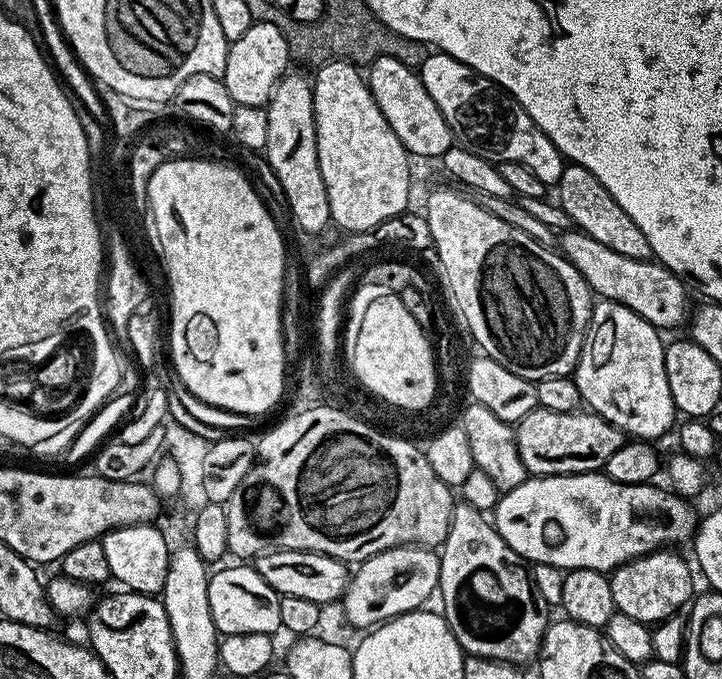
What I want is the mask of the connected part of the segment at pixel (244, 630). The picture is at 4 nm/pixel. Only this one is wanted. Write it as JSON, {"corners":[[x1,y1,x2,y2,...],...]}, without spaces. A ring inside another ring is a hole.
{"corners":[[240,562,237,568,224,568,221,572,213,571,208,578,210,594,210,614,214,618,217,633,230,634,266,634,272,636,281,631,278,618,278,602,280,593,275,592,258,574,255,567]]}

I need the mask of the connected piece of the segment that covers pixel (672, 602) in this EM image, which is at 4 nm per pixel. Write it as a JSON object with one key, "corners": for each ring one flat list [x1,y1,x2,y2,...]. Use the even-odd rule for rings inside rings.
{"corners":[[661,550,659,552,650,552,646,556,638,556,636,559,631,560,629,564,620,565,611,573,610,590,614,594,617,612,630,614,630,618,638,618,643,624,652,626,681,611,693,599,692,572,688,569,687,562,682,557,675,556,672,552,675,551]]}

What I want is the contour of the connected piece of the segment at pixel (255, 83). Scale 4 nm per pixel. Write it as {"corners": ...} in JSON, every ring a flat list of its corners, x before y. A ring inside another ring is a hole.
{"corners":[[264,20,254,22,242,38,231,41,226,54,226,70,222,77,226,90,230,90,230,98,235,104,242,106,265,107,272,99,272,91,276,83,282,79,290,68,288,37,285,29]]}

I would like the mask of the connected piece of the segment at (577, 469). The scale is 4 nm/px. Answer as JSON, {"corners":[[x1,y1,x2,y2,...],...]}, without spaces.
{"corners":[[538,406,514,427,518,454,522,454,522,462,532,476,573,476,583,472,599,472,610,454,626,443,625,433,591,410,555,412,552,408]]}

